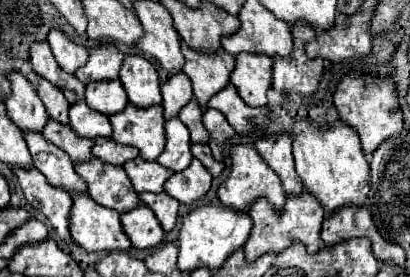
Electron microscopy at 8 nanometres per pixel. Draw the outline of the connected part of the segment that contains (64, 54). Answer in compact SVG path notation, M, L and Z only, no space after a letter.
M50 31L48 45L54 53L56 63L70 75L74 75L80 67L84 67L84 63L88 59L88 49L70 41L62 31Z

